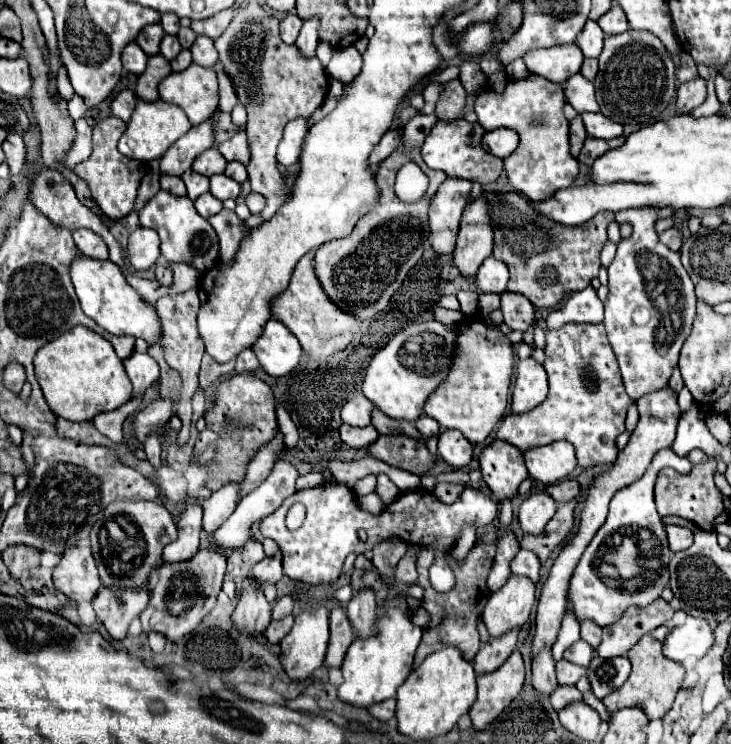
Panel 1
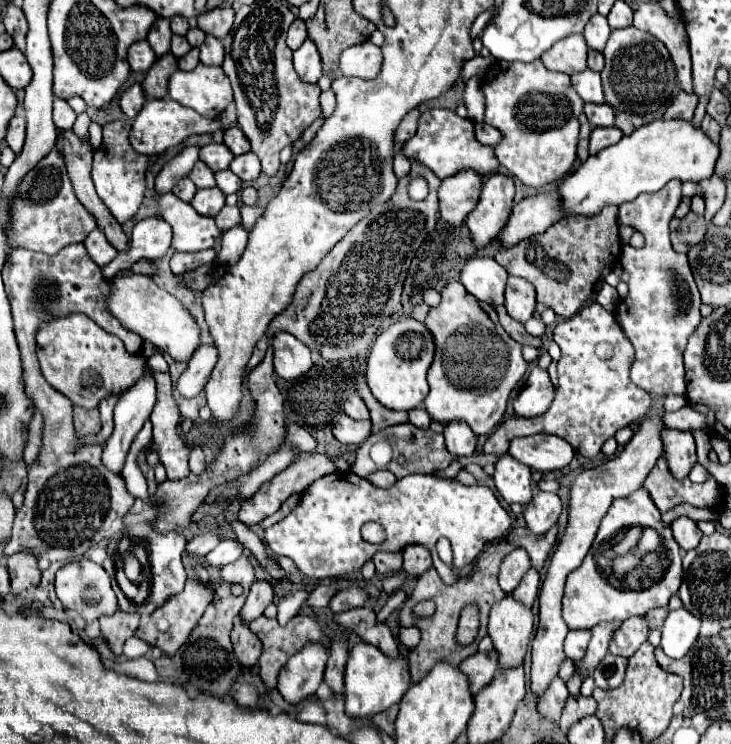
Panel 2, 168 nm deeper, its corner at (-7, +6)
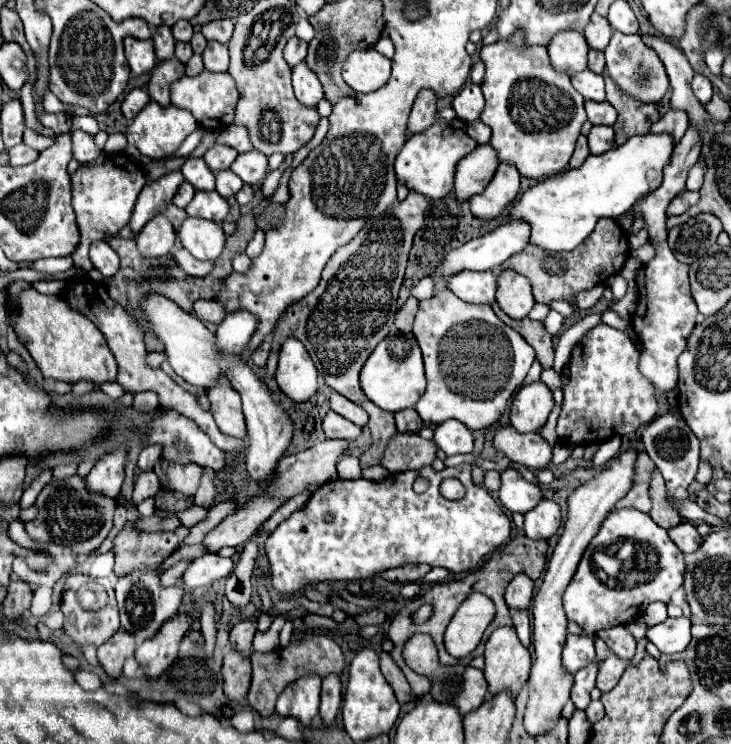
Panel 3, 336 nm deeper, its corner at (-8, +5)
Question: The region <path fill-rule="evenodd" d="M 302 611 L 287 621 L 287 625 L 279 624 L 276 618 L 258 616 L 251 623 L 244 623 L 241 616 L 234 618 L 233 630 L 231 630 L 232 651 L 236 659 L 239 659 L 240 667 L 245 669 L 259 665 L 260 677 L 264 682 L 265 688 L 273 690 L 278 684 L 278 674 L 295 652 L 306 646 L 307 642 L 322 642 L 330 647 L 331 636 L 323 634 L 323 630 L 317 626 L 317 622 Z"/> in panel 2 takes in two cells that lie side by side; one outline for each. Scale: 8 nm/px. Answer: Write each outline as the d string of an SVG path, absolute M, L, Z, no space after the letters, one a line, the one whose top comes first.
M302 611L297 613L296 616L287 621L287 625L279 624L276 618L268 618L267 616L258 616L251 623L248 623L251 631L255 633L261 643L263 644L263 651L257 665L260 667L260 677L264 682L265 688L273 690L278 684L278 674L287 663L287 659L290 658L295 652L298 652L300 648L306 646L307 642L322 642L330 647L331 636L323 634L323 630L317 626L317 622L309 616L305 616L307 612Z
M241 616L234 618L233 630L231 630L232 651L236 659L239 659L240 667L245 669L256 666L259 656L263 651L261 639L249 628L248 623L244 623Z

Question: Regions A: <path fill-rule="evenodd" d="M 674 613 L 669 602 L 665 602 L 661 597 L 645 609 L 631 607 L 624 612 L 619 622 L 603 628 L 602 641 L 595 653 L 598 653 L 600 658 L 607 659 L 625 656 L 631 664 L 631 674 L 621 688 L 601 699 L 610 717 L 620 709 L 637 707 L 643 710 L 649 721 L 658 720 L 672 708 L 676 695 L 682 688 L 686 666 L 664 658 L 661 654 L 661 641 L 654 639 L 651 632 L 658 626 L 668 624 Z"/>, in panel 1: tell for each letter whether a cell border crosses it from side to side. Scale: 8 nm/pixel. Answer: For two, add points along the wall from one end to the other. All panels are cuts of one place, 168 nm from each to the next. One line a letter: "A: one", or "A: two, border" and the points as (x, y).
A: two, border (650, 633), (646, 633), (625, 655)

